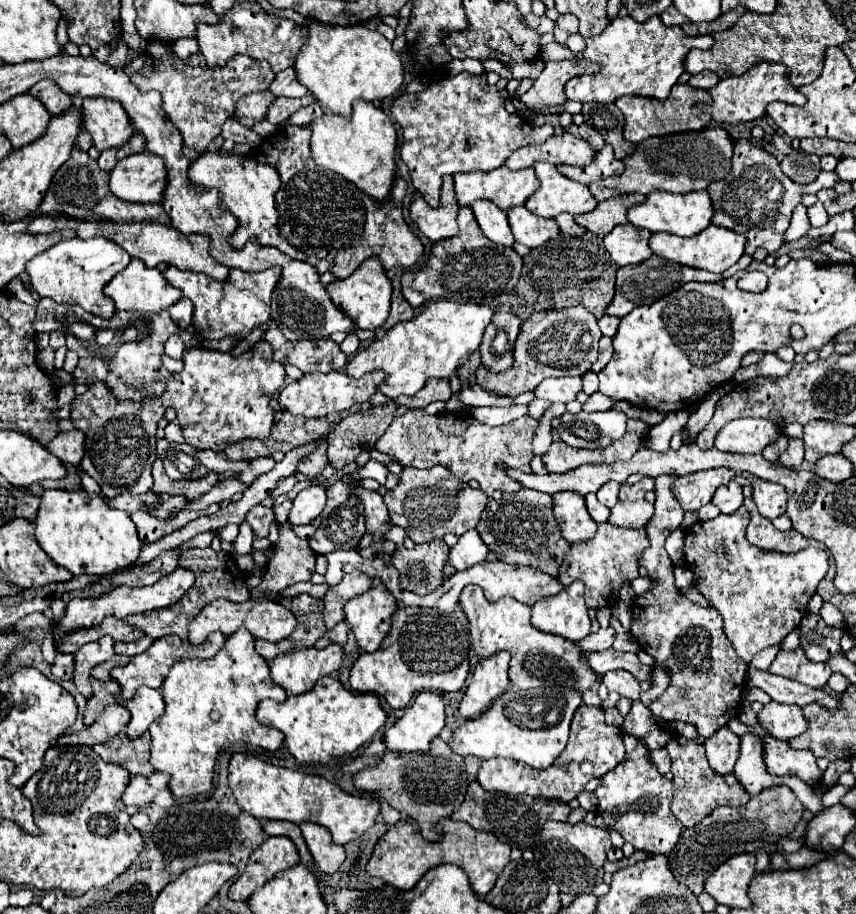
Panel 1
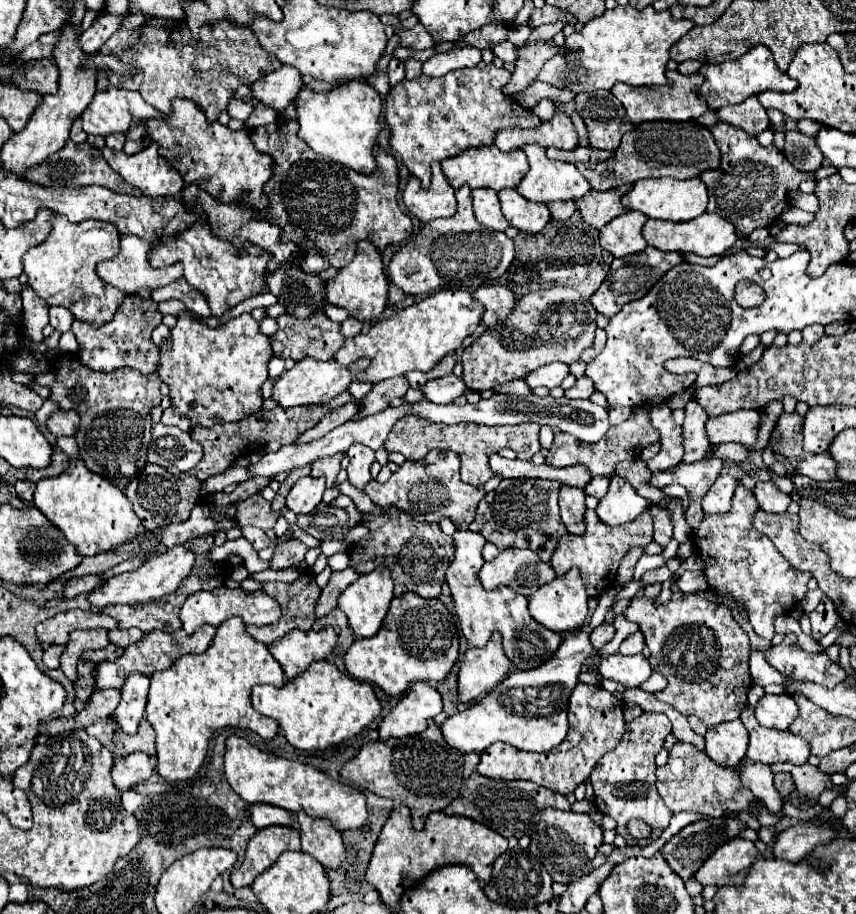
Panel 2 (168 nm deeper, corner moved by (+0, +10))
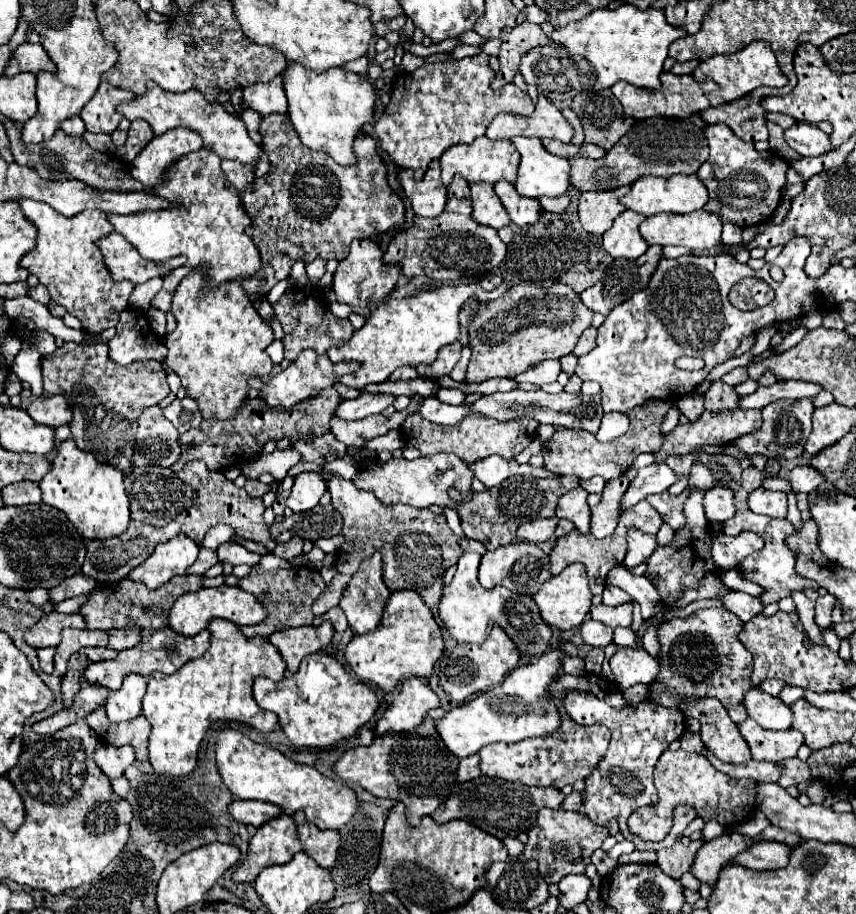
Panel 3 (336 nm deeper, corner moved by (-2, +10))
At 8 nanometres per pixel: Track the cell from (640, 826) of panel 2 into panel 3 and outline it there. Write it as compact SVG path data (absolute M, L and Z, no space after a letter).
M666 750L654 768L654 786L658 790L658 802L650 808L638 808L630 820L628 826L634 834L638 834L642 840L658 842L665 838L672 827L663 827L664 820L670 818L672 808L676 804L692 804L698 812L698 816L704 822L716 820L720 826L730 828L750 818L750 814L756 808L756 782L750 778L730 778L722 772L718 772L708 758L700 754L688 754L684 750Z

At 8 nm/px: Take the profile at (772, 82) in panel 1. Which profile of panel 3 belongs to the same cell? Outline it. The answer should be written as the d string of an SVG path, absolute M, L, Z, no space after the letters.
M762 40L760 42L752 42L752 44L748 44L746 48L734 52L734 54L716 54L716 56L710 56L708 60L700 62L698 70L706 78L710 78L710 80L714 80L718 84L718 88L708 94L710 106L720 106L720 104L738 100L738 98L746 96L748 92L752 92L758 86L780 88L780 86L788 84L788 78L778 68L778 62L776 62L776 56L774 56L770 44L762 42Z

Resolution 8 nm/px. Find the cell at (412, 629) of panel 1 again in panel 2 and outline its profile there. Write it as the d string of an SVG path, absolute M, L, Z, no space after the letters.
M406 592L392 600L386 620L384 620L382 628L378 630L378 634L372 638L354 640L354 644L348 648L344 660L346 660L346 670L352 678L378 684L390 696L402 696L418 680L422 680L422 682L444 680L458 660L458 648L460 648L458 626L456 626L454 616L450 614L450 610L442 604L442 600L438 600L438 598L426 600L414 592Z

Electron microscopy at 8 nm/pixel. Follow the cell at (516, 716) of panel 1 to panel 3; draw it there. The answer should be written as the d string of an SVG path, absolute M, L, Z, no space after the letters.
M562 650L542 654L532 664L514 668L500 686L482 692L474 700L452 708L436 720L436 730L448 750L458 758L466 758L492 742L520 742L524 738L548 736L560 728L558 708L552 704L548 694L548 686L562 668L560 660Z

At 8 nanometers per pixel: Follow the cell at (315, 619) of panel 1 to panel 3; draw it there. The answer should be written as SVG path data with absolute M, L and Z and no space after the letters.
M252 566L250 574L240 578L238 588L252 592L252 596L264 606L266 610L266 618L256 624L256 626L242 626L242 634L246 638L254 638L254 636L262 636L268 638L272 632L276 630L284 630L284 628L292 628L292 626L306 626L312 624L314 614L310 610L312 602L316 600L316 596L326 588L322 576L318 570L302 566L302 568L276 568L276 570L264 570L260 566Z

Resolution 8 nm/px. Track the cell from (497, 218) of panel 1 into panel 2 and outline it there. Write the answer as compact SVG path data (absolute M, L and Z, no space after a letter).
M490 188L472 190L472 198L474 198L474 214L486 228L490 228L490 230L508 228L508 220L504 218L504 214L500 210L500 200L494 190L490 190Z

